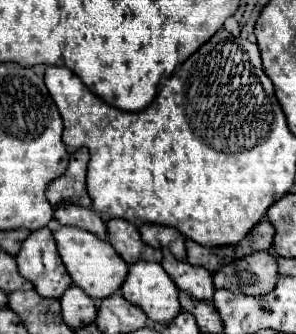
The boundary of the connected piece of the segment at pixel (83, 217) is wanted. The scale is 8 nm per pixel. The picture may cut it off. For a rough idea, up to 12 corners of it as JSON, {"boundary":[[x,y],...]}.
{"boundary":[[58,205],[54,219],[106,239],[106,223],[94,209]]}

